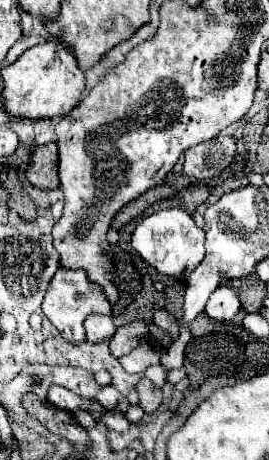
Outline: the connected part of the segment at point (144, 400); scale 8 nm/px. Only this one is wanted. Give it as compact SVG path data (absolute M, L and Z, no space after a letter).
M141 379L137 383L137 393L139 393L139 405L143 407L143 411L153 413L157 409L157 387L151 381Z

